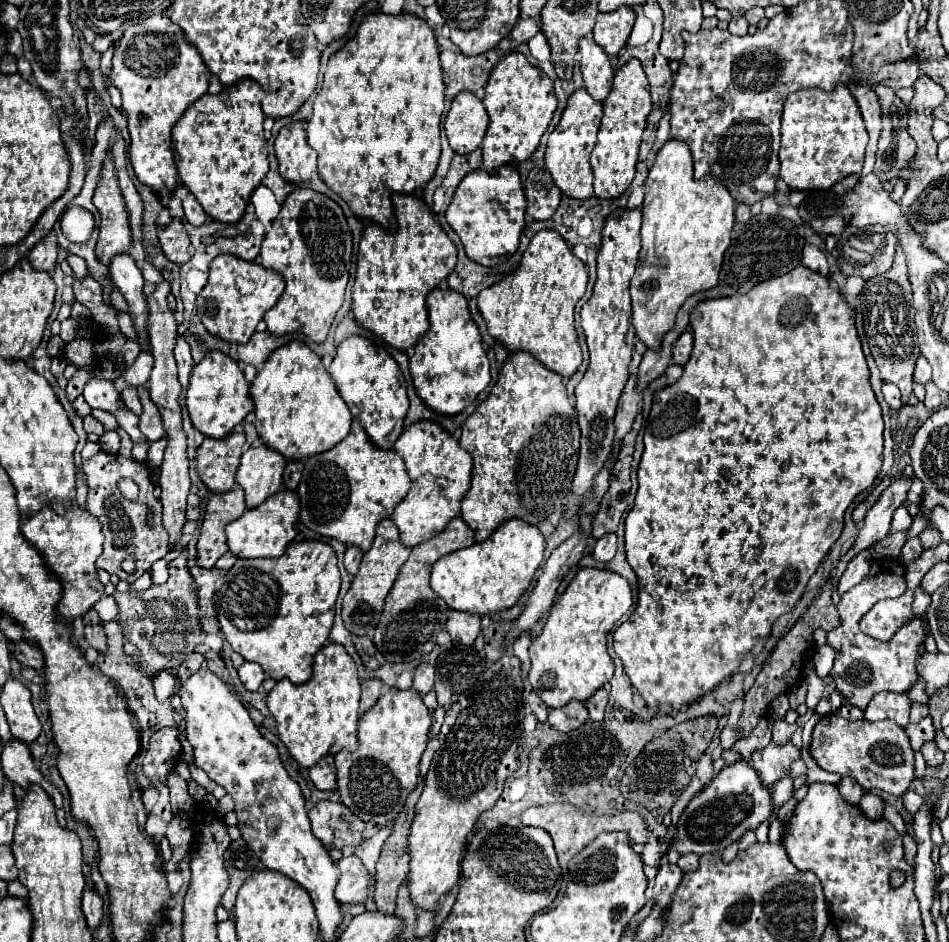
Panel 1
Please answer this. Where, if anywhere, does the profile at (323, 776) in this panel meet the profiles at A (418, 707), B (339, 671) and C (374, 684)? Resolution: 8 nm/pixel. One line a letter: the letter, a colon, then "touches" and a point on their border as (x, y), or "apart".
A: touches (336, 771)
B: touches (321, 757)
C: apart

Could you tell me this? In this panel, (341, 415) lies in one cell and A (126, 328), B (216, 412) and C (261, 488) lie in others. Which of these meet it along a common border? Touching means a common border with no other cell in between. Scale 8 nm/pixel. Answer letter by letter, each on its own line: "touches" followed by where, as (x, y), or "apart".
A: apart
B: touches (251, 397)
C: touches (276, 450)

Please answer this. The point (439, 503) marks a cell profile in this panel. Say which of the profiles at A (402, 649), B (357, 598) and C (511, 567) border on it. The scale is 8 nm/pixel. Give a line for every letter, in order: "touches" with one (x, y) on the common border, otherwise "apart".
A: touches (437, 533)
B: touches (398, 533)
C: apart

